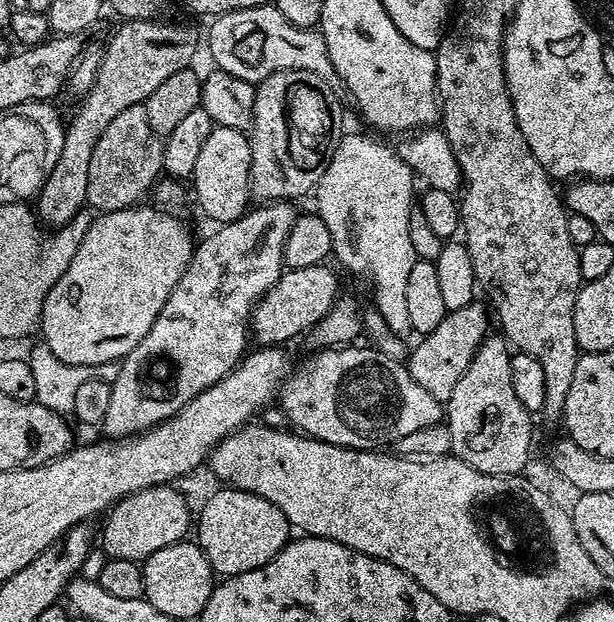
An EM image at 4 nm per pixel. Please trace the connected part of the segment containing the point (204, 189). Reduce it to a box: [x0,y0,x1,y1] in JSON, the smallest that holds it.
[191,125,251,223]

